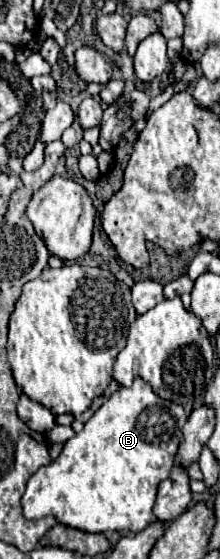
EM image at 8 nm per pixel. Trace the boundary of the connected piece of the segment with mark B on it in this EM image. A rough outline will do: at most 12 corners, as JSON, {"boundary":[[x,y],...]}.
{"boundary":[[141,377],[29,477],[23,515],[155,521],[187,413]]}

